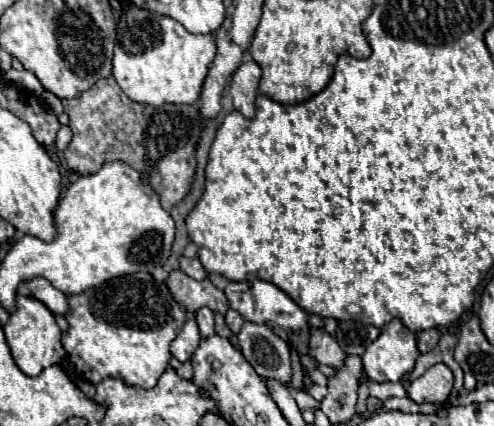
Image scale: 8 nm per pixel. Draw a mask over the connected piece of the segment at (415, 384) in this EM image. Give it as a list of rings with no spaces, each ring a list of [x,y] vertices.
[[[433,364],[423,376],[415,378],[407,388],[407,398],[421,404],[441,404],[453,390],[453,374],[445,364]]]

